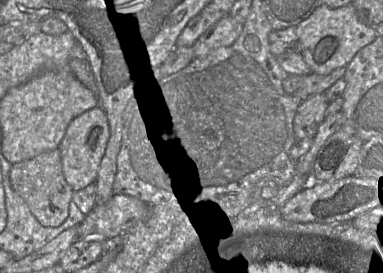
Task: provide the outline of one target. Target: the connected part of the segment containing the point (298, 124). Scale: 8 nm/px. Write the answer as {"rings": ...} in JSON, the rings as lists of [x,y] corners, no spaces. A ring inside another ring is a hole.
{"rings":[[[323,94],[314,95],[303,101],[294,117],[294,134],[297,140],[315,137],[327,116],[328,103]]]}

